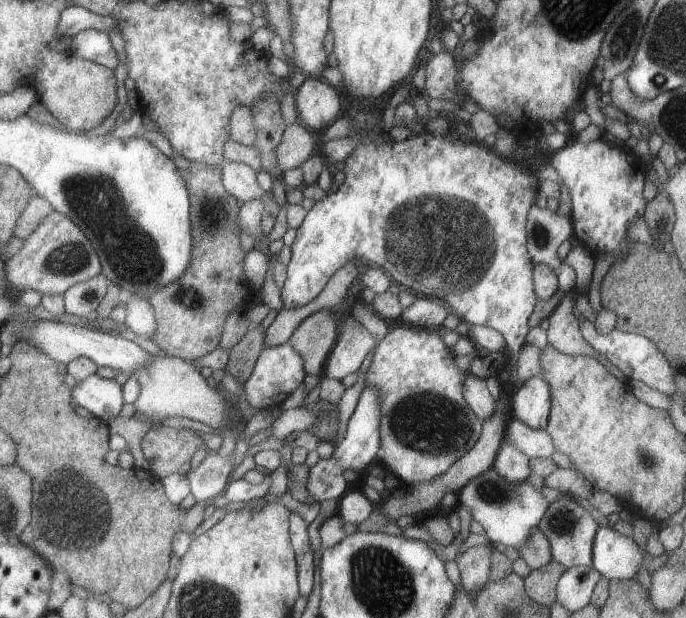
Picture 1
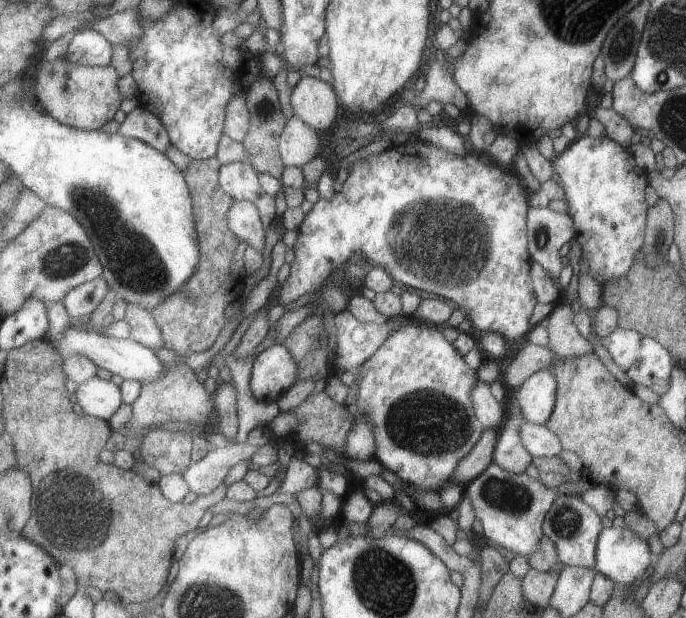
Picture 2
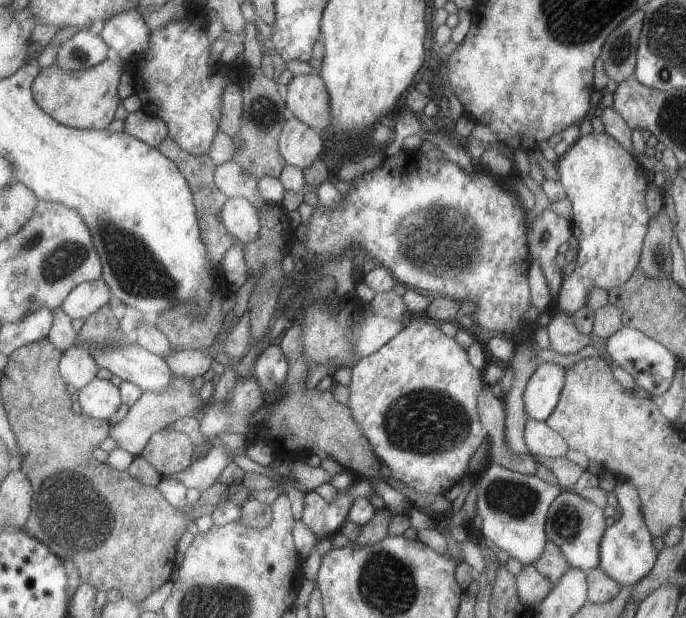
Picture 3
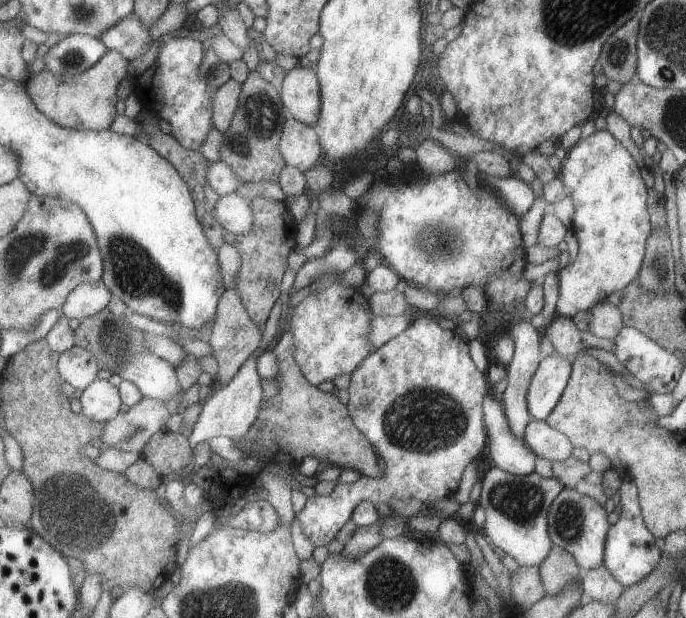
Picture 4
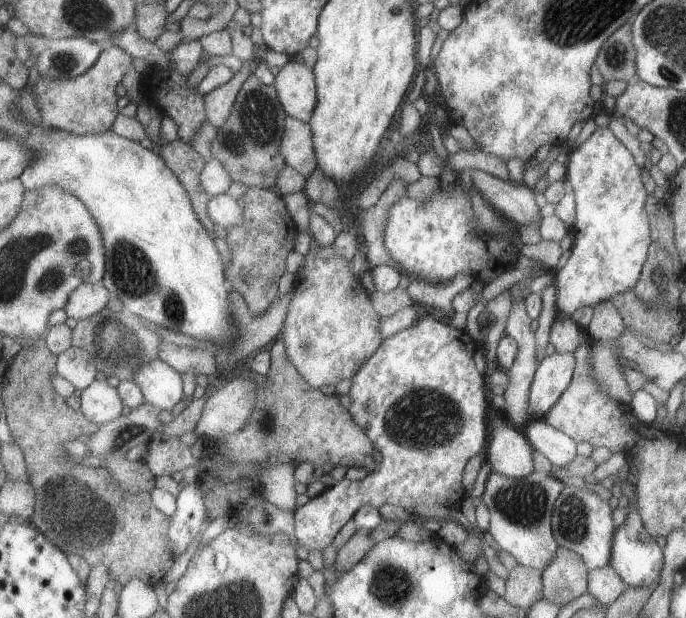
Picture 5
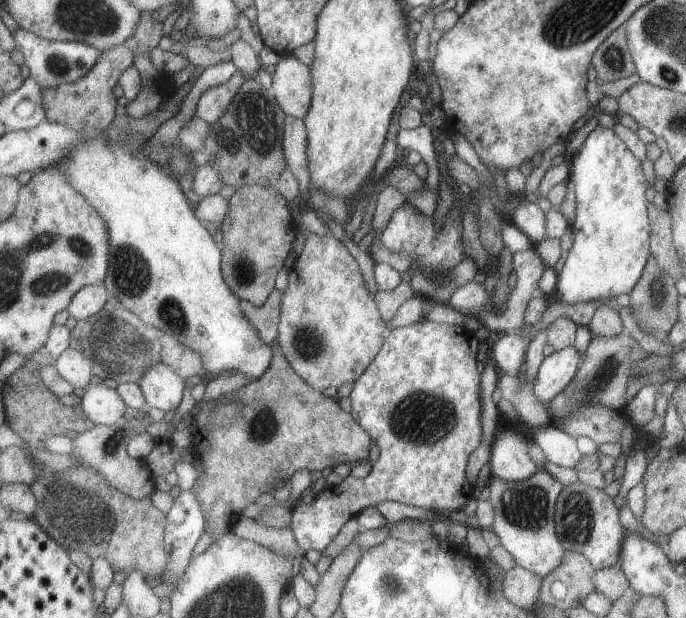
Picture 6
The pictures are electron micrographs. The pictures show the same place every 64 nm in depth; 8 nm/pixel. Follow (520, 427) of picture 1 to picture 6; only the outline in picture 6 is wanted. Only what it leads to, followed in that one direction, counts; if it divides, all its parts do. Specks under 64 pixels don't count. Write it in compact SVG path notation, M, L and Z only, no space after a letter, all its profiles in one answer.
M558 427L533 428L532 440L542 449L547 460L561 467L574 468L583 454L578 451L576 439Z

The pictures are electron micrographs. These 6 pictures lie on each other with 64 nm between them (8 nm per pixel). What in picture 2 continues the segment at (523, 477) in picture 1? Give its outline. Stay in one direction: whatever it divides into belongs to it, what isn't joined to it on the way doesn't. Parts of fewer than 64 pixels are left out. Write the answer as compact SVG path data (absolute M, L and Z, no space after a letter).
M513 398L510 400L510 414L500 428L500 438L494 453L493 461L510 472L510 474L526 474L526 468L532 463L533 456L520 442L520 424L524 421L520 414L520 406Z

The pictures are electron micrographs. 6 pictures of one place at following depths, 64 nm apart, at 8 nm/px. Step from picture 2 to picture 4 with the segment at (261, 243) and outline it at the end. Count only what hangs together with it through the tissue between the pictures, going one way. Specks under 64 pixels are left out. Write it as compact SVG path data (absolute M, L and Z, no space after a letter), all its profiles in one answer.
M236 193L222 195L214 206L214 212L216 212L216 220L232 234L244 236L254 226L251 200Z

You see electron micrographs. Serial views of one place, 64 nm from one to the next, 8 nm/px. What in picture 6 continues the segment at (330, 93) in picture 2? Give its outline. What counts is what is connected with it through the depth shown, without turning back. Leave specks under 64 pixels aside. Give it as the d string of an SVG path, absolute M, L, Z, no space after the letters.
M294 54L281 55L275 67L271 87L278 104L286 115L304 120L312 106L310 68Z

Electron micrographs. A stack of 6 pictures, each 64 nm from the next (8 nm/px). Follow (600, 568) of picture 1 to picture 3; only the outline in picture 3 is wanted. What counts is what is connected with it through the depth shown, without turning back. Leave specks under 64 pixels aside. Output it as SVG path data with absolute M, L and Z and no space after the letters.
M617 480L615 488L616 498L622 507L622 518L612 526L604 530L604 536L600 540L600 564L612 580L619 582L621 586L633 586L641 581L652 570L659 552L656 552L653 536L646 526L643 512L641 511L641 500L636 486L630 482Z

